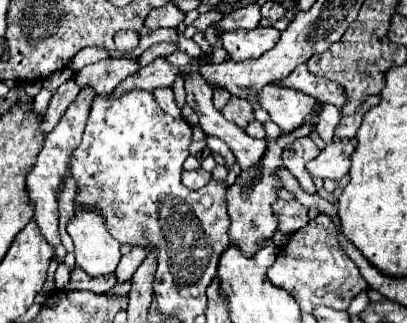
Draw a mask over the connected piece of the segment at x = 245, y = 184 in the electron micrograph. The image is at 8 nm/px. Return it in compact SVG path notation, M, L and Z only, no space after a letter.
M304 125L304 127L300 127L300 129L296 129L296 131L292 131L292 133L284 133L276 143L272 143L272 145L268 145L268 151L266 151L266 155L264 155L264 161L262 161L262 167L252 167L252 169L248 169L248 171L242 171L240 175L238 175L238 179L236 179L236 183L228 189L228 215L230 215L230 241L234 243L234 245L238 245L246 255L252 255L258 247L260 247L260 243L264 241L264 239L268 239L268 237L272 237L272 233L274 233L274 229L276 229L276 225L278 225L278 219L274 217L274 213L272 213L272 209L270 209L270 205L278 199L276 197L276 189L278 189L278 179L272 175L272 171L278 167L278 165L282 165L282 161L280 161L280 155L282 155L282 149L286 147L286 145L290 145L294 139L298 139L298 137L304 137L304 135L310 135L310 125Z

